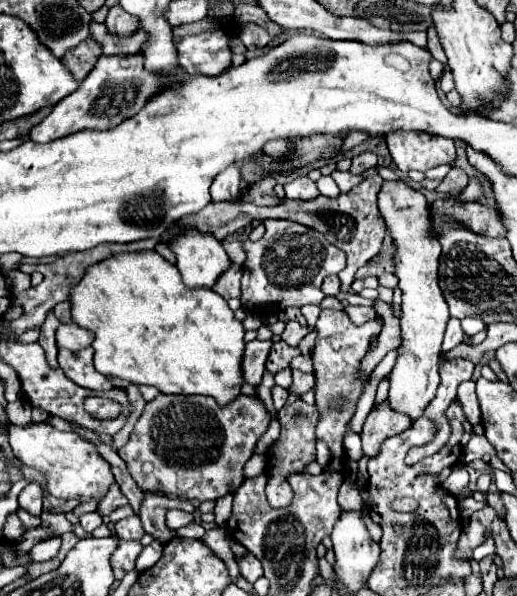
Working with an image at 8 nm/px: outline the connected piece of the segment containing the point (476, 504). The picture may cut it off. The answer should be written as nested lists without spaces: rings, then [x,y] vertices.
[[[473,497],[459,501],[459,507],[461,507],[461,515],[463,515],[463,517],[467,517],[467,515],[479,511],[479,509],[483,509],[485,505],[487,505],[487,501],[475,501]]]

